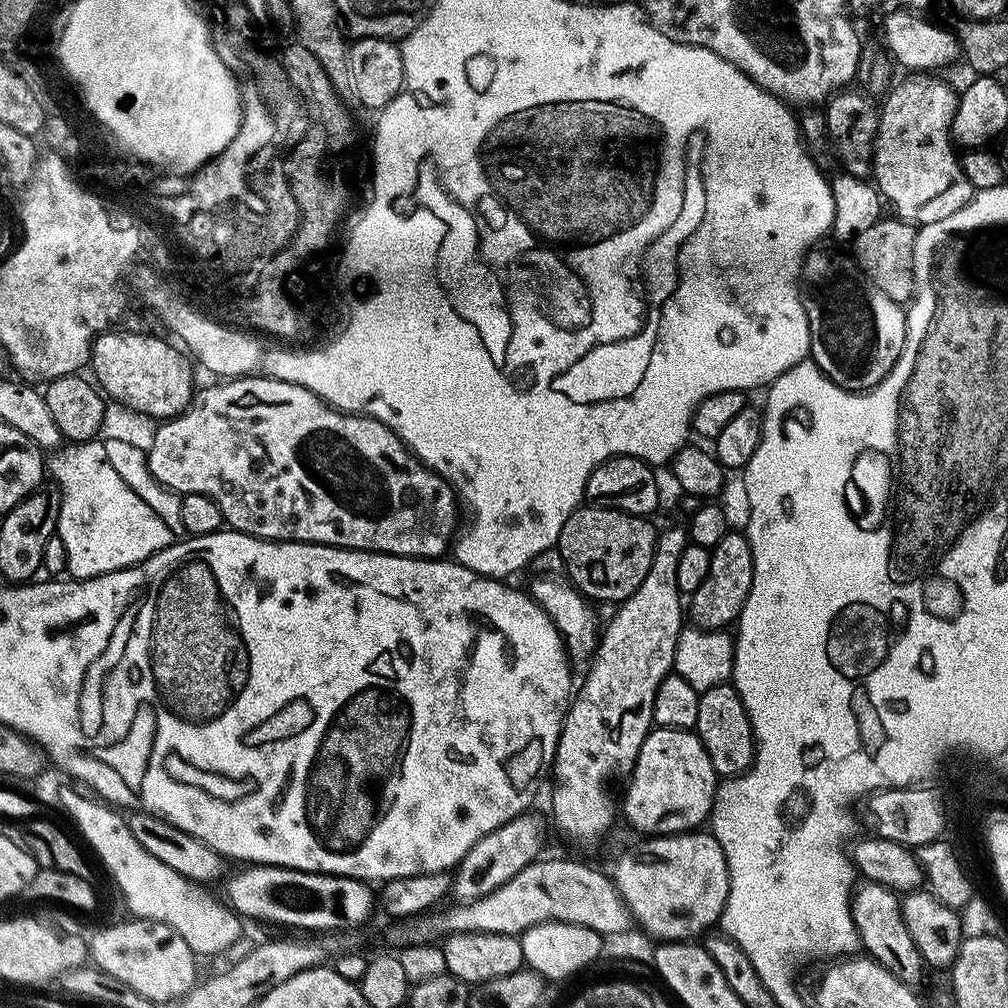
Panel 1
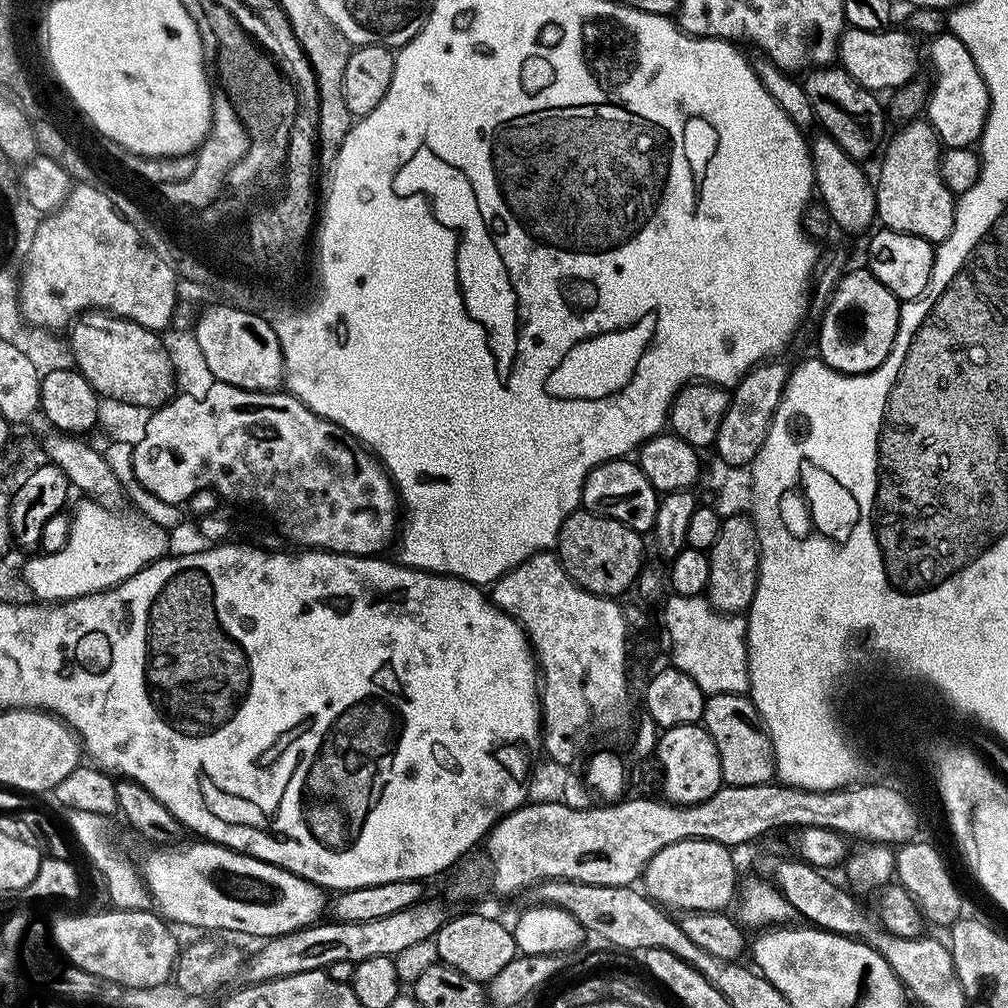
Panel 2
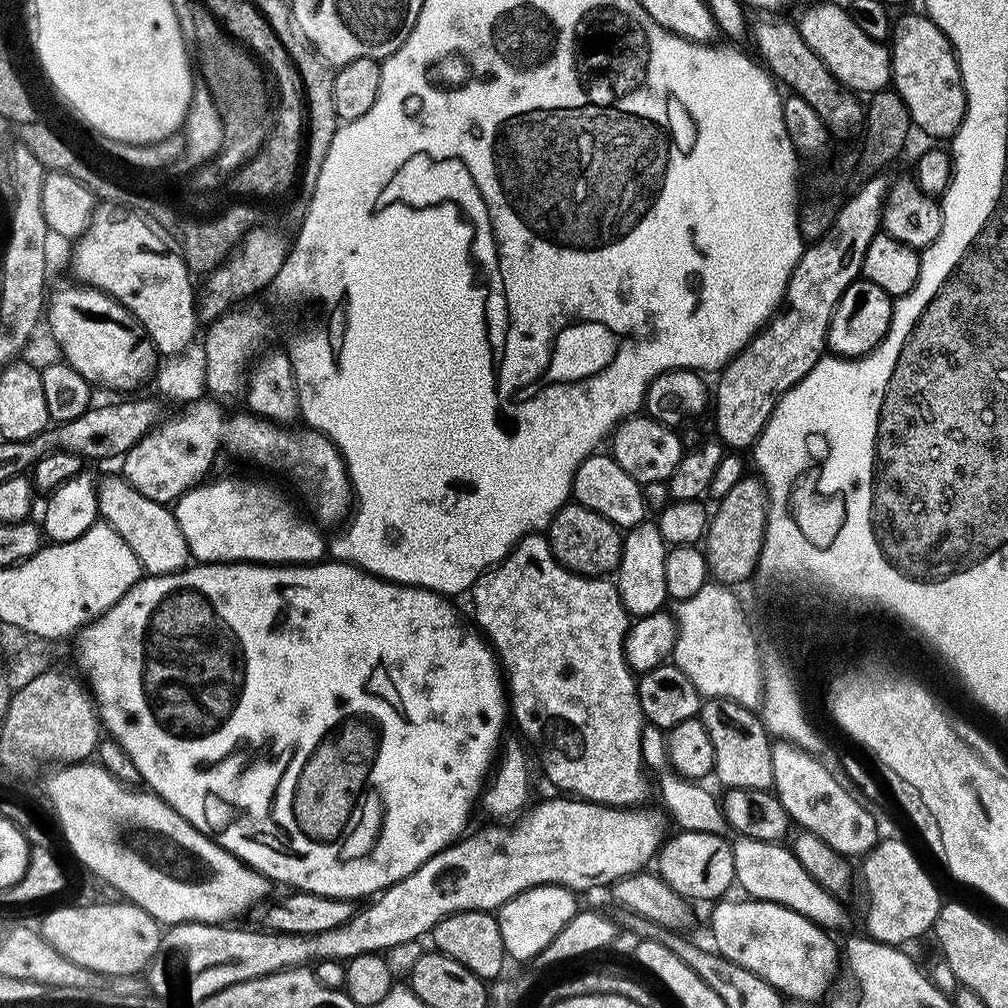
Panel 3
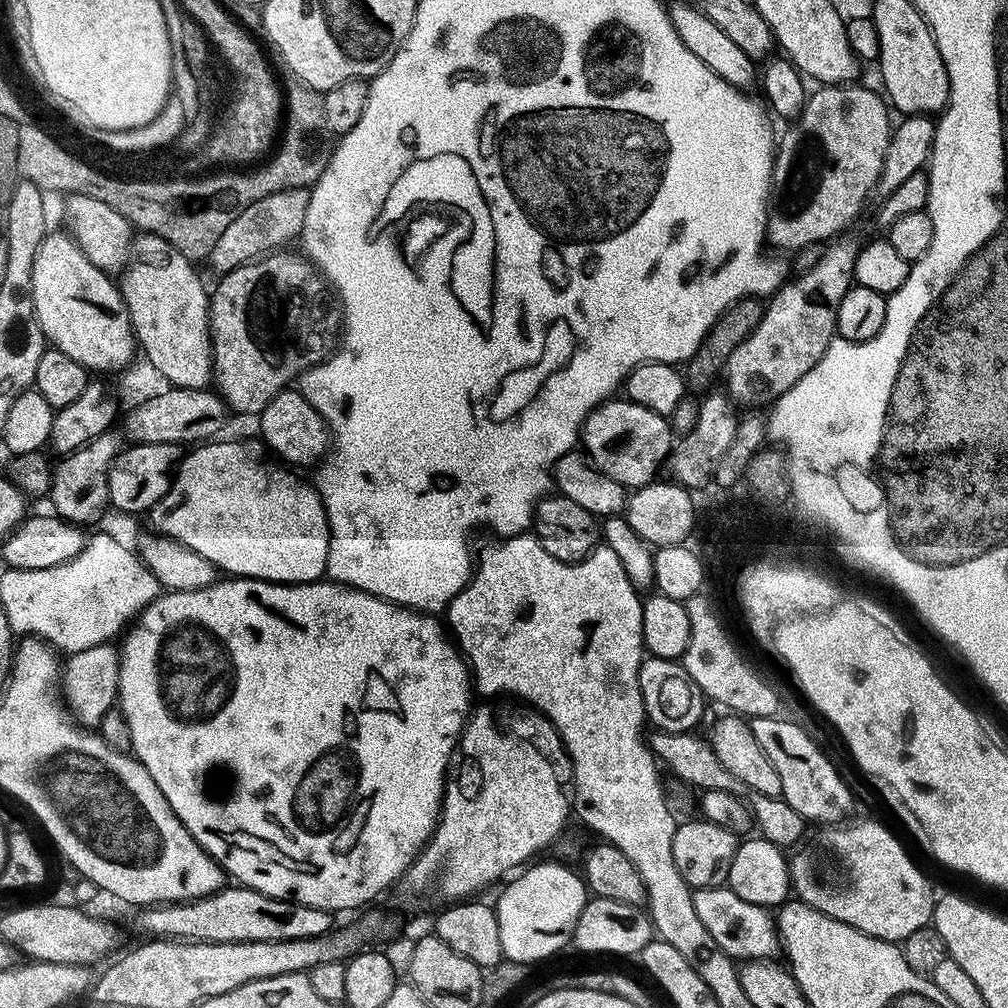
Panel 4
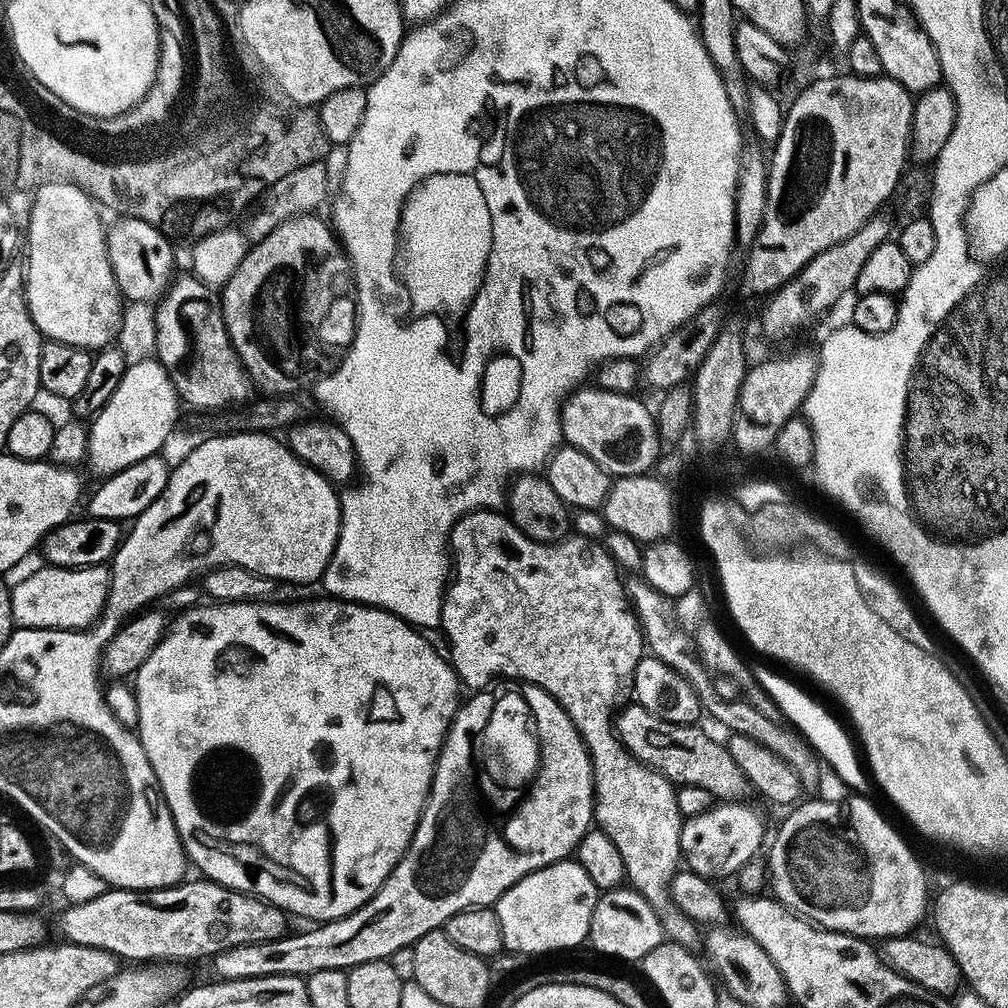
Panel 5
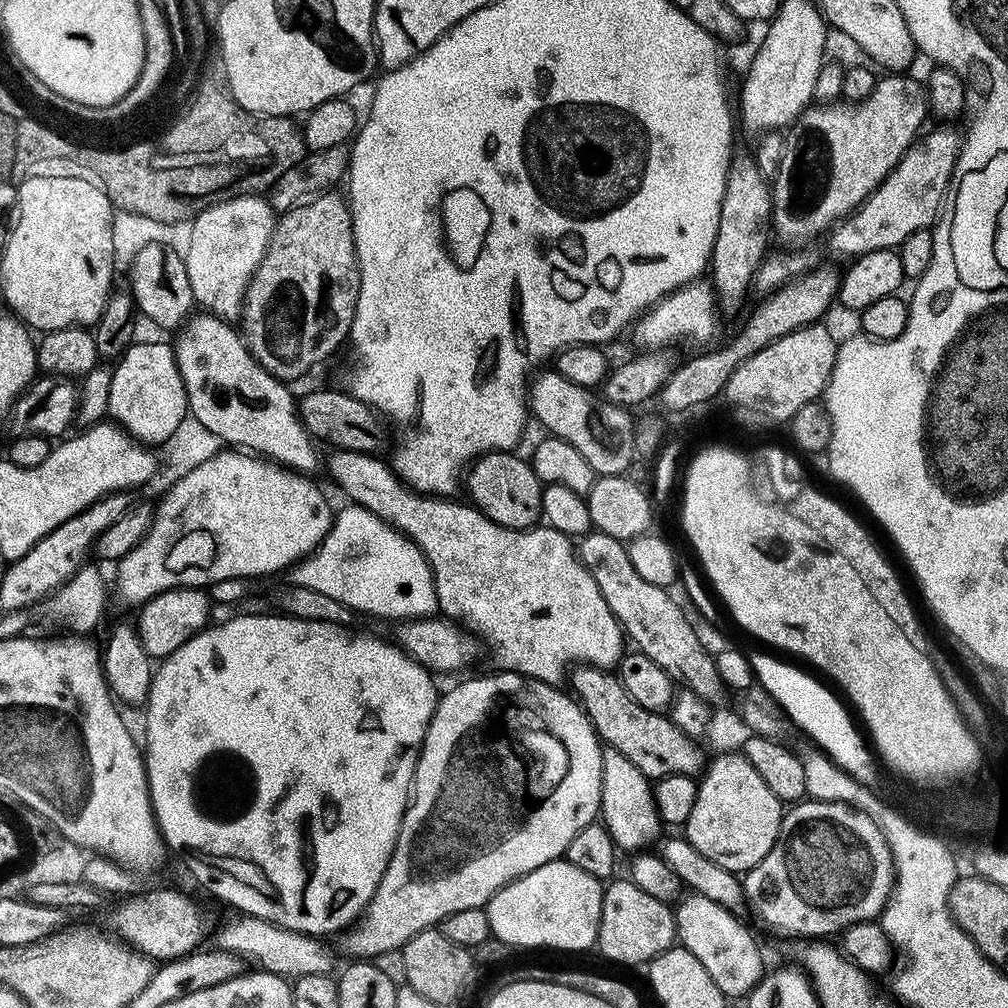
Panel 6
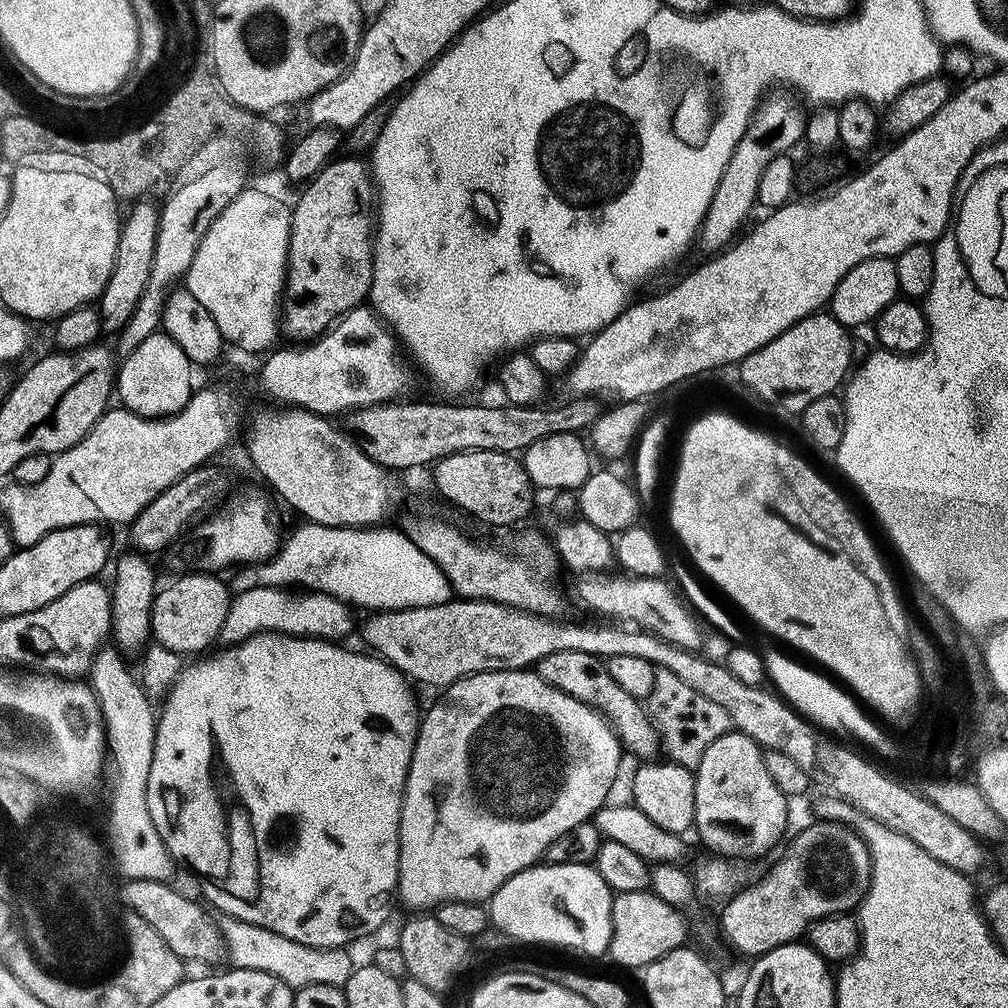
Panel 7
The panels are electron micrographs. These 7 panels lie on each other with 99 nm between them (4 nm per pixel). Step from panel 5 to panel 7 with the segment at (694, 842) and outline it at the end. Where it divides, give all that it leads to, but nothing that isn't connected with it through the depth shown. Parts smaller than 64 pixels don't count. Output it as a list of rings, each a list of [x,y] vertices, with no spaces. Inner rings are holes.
[[[729,730],[706,747],[701,764],[694,771],[694,832],[700,835],[701,842],[711,853],[729,858],[753,858],[768,851],[780,839],[785,839],[789,797],[774,786],[774,778],[770,778],[770,773],[766,771],[764,753],[764,748],[737,730]]]

